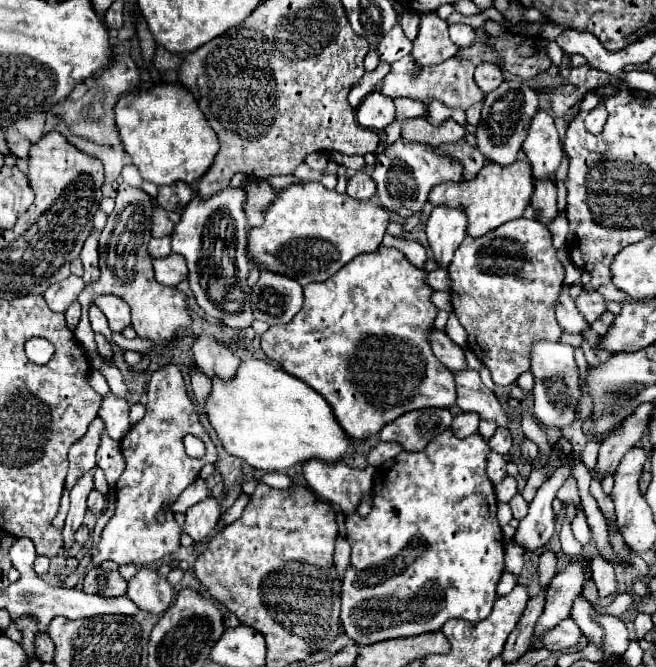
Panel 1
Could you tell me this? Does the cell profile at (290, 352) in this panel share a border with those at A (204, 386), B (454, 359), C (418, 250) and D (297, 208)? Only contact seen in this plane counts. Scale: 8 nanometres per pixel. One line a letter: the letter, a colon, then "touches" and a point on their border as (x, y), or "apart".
A: apart
B: touches (436, 355)
C: touches (403, 255)
D: touches (343, 266)

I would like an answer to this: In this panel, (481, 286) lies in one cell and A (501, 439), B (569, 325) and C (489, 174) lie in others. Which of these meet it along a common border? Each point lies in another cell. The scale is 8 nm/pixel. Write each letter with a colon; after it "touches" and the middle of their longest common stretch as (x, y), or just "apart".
A: apart
B: touches (555, 311)
C: touches (495, 228)

